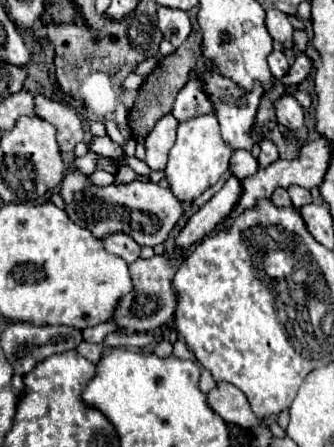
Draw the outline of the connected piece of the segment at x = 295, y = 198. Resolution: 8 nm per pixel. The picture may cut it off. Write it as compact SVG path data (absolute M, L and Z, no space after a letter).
M290 187L288 193L290 193L290 199L292 199L294 207L302 207L302 205L306 205L306 203L312 201L308 189L302 189L302 187Z

